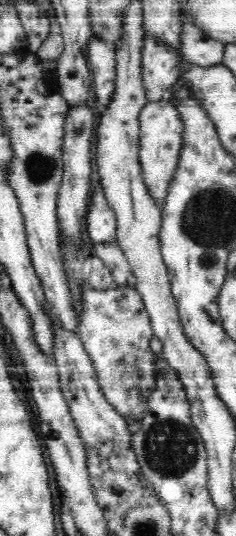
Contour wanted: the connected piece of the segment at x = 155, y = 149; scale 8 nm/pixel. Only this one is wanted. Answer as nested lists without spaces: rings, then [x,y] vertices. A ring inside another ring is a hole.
[[[148,101],[140,110],[138,115],[140,122],[140,157],[142,163],[143,178],[151,194],[158,201],[158,205],[163,205],[166,198],[166,190],[169,188],[173,177],[178,170],[180,158],[183,156],[183,146],[185,138],[185,119],[180,113],[178,106],[170,102]]]

